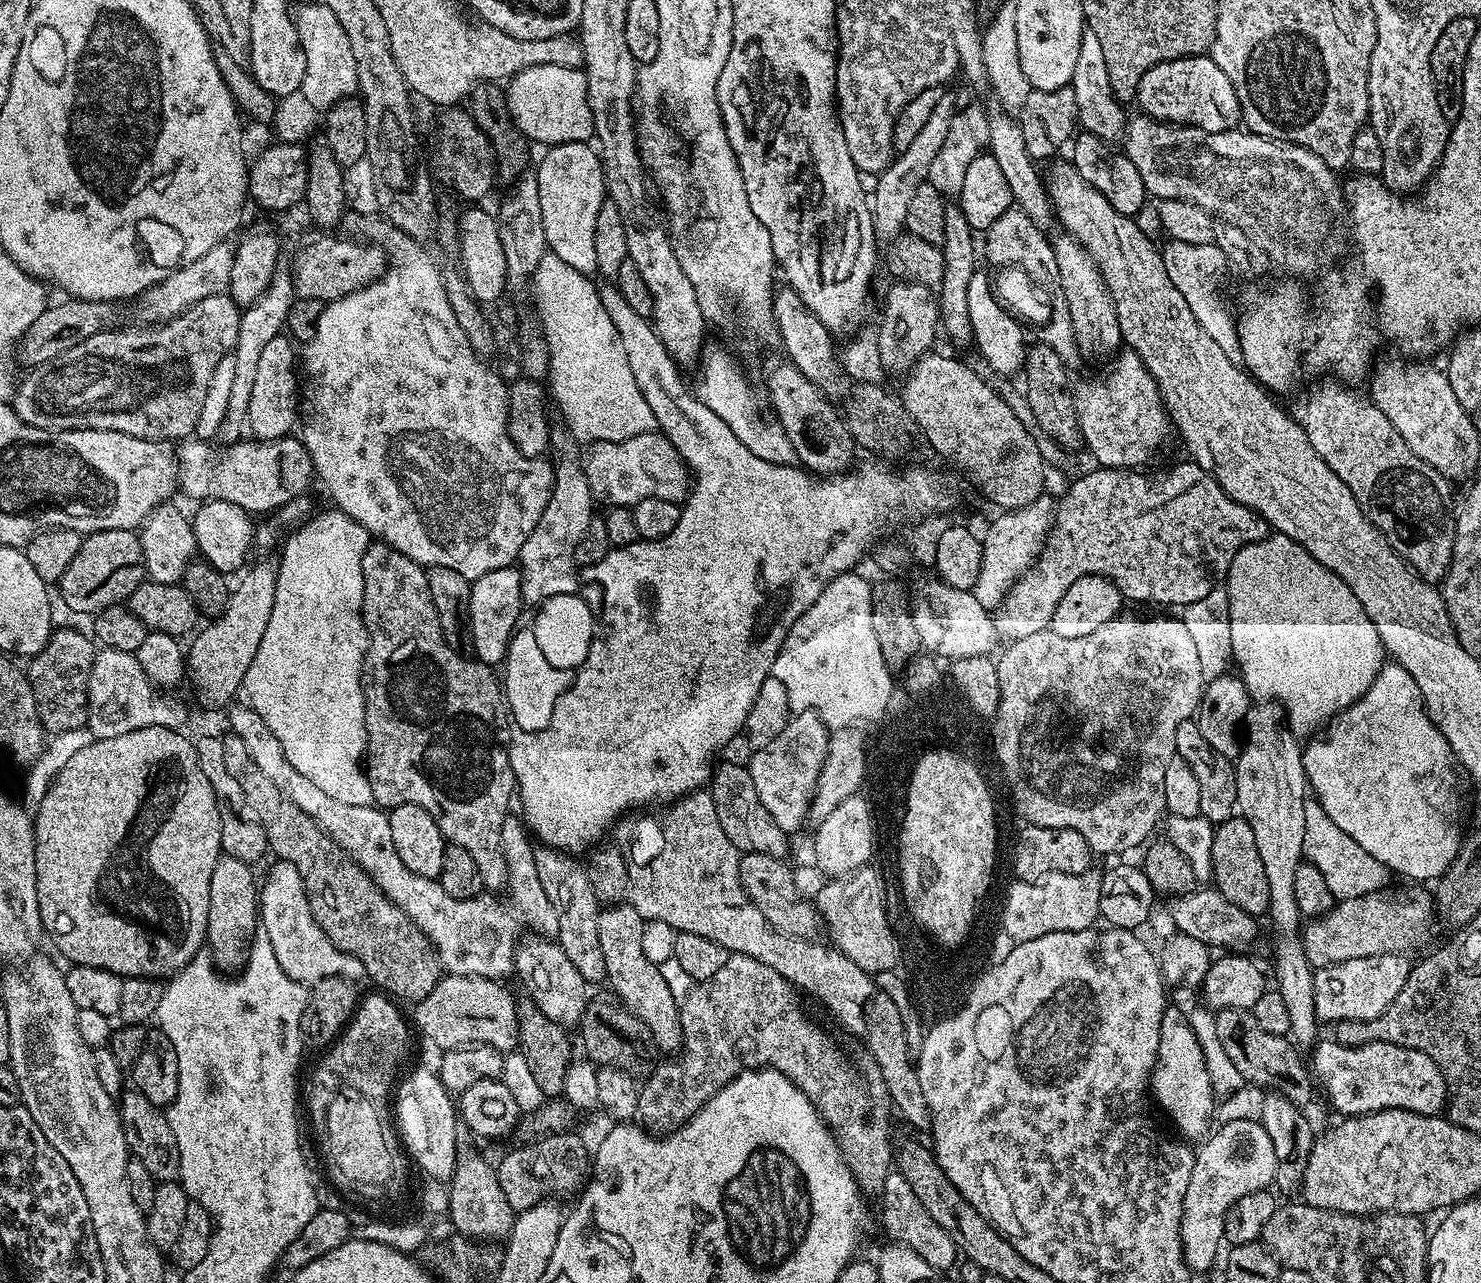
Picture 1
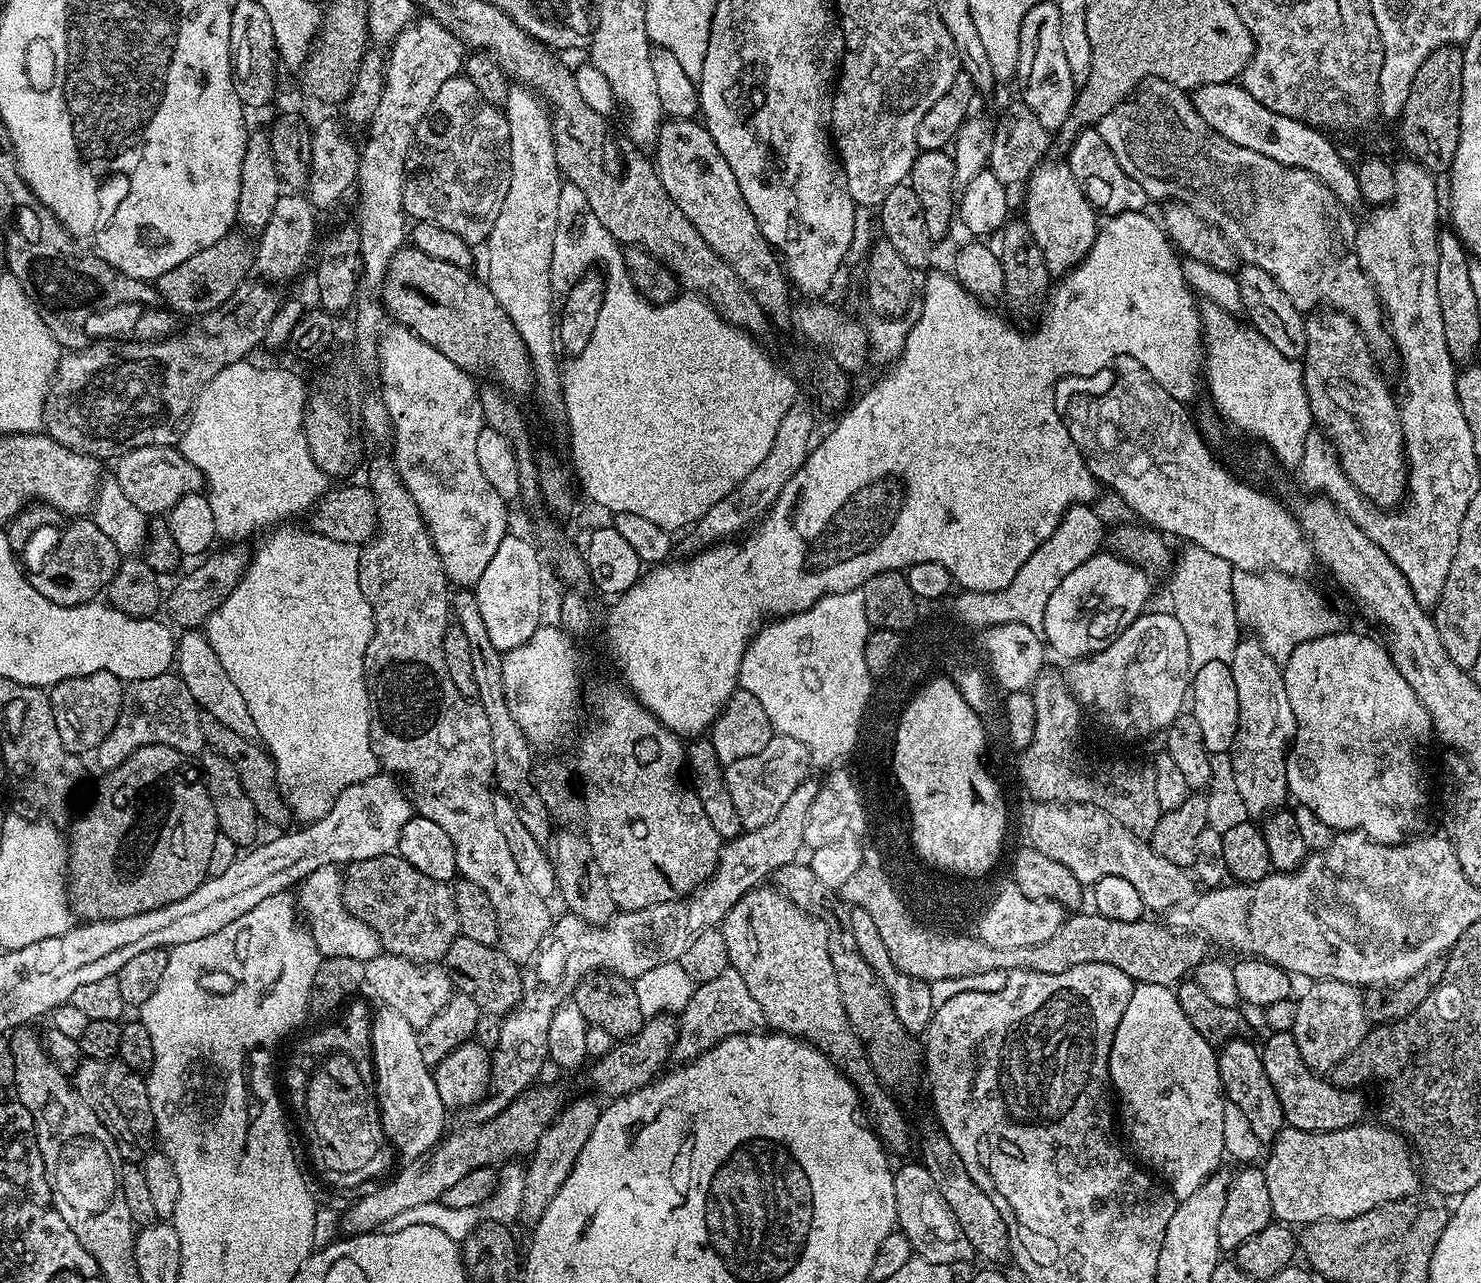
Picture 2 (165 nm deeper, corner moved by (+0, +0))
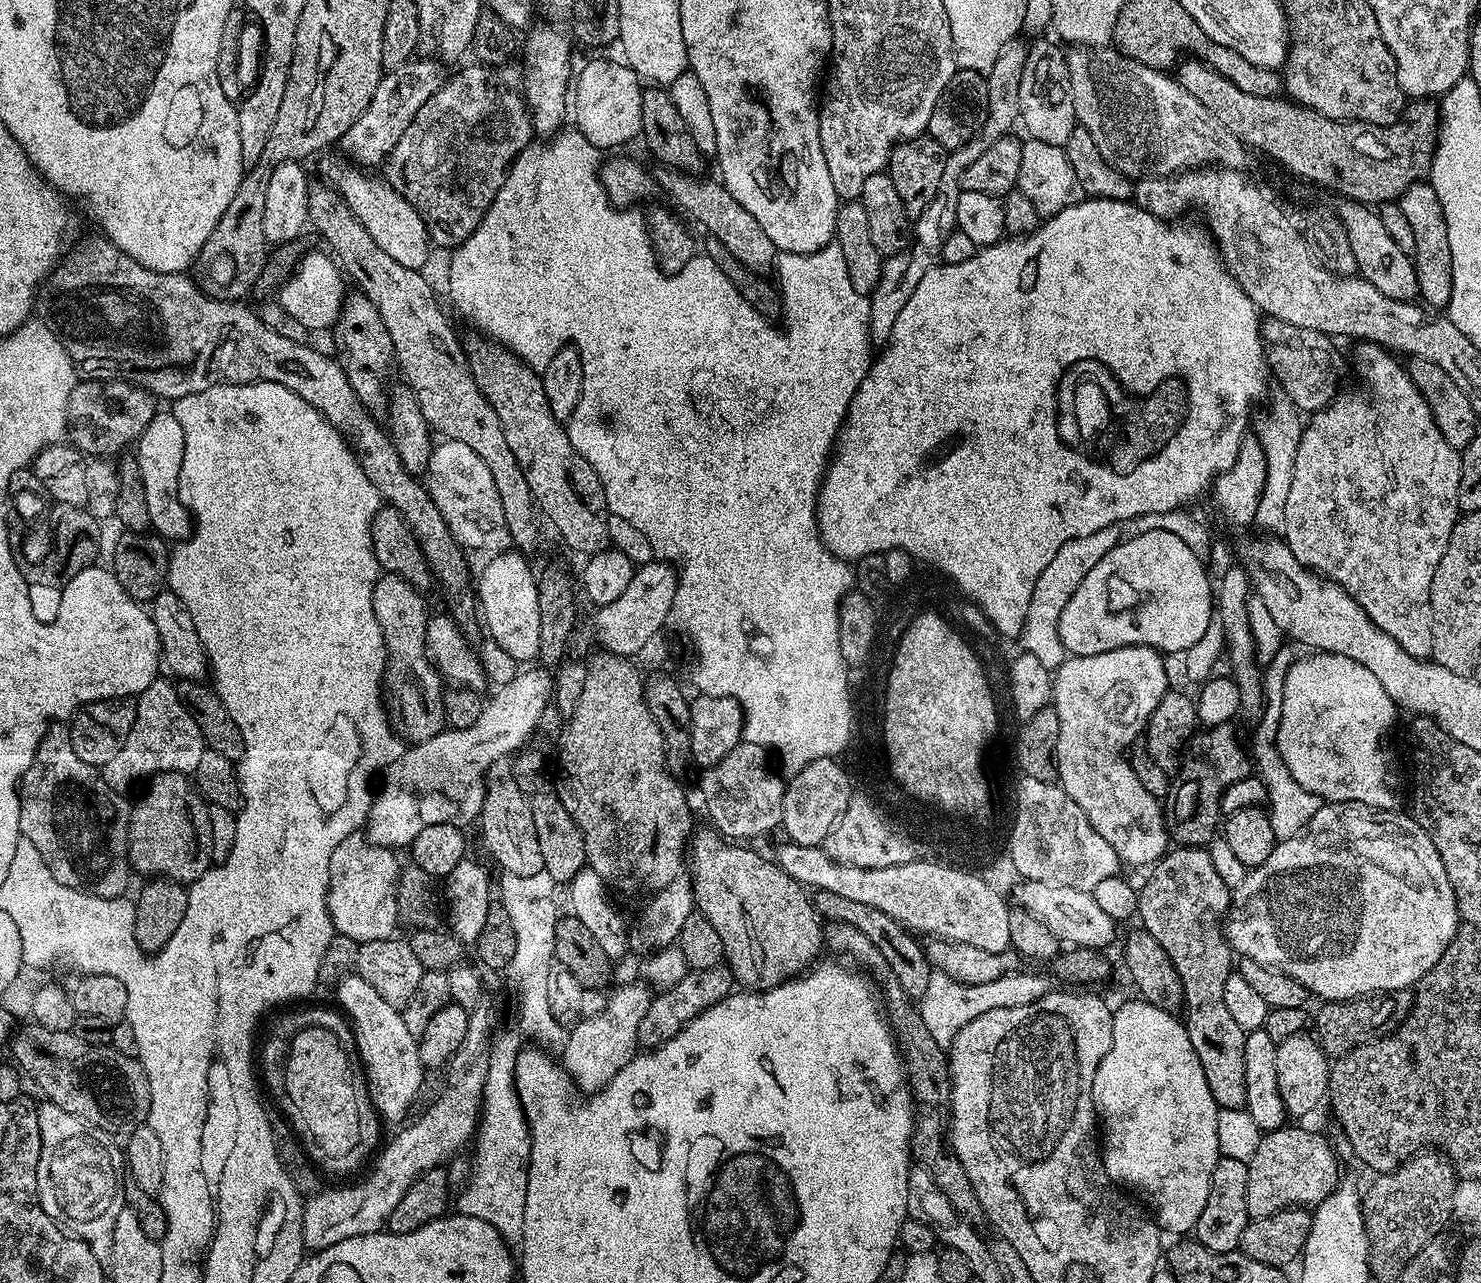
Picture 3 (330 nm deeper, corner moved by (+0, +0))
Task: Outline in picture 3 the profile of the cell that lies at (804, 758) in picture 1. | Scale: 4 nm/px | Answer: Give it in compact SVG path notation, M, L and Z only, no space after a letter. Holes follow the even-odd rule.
M742 742L722 758L713 768L703 769L704 777L700 780L700 792L704 795L704 808L708 811L711 827L715 828L721 836L732 842L752 842L755 836L764 836L781 827L782 798L786 787L785 781L779 780L772 773L768 765L769 749L763 748L760 744Z

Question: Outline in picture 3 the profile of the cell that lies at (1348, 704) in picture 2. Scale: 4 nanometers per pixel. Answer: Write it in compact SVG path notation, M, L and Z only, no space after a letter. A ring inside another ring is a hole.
M1313 651L1308 656L1296 658L1286 674L1284 701L1281 704L1280 720L1275 725L1276 738L1275 746L1278 754L1282 756L1282 761L1290 768L1294 778L1308 790L1311 794L1320 797L1324 802L1358 802L1359 804L1369 804L1372 808L1381 810L1392 810L1397 807L1396 791L1400 788L1400 776L1396 773L1396 760L1392 757L1392 752L1388 749L1388 735L1392 732L1392 727L1396 724L1396 712L1398 705L1396 701L1386 694L1382 682L1374 678L1374 674L1362 666L1362 662L1354 662L1354 658L1346 658L1346 654L1337 652Z

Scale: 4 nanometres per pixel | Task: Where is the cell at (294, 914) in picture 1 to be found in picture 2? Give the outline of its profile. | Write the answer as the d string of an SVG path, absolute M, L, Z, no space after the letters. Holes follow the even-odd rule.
M337 865L321 866L314 870L298 885L298 908L302 913L303 923L306 925L309 934L314 938L321 957L349 957L360 959L363 962L373 960L379 956L382 949L378 934L366 926L344 905L344 878L341 869Z

